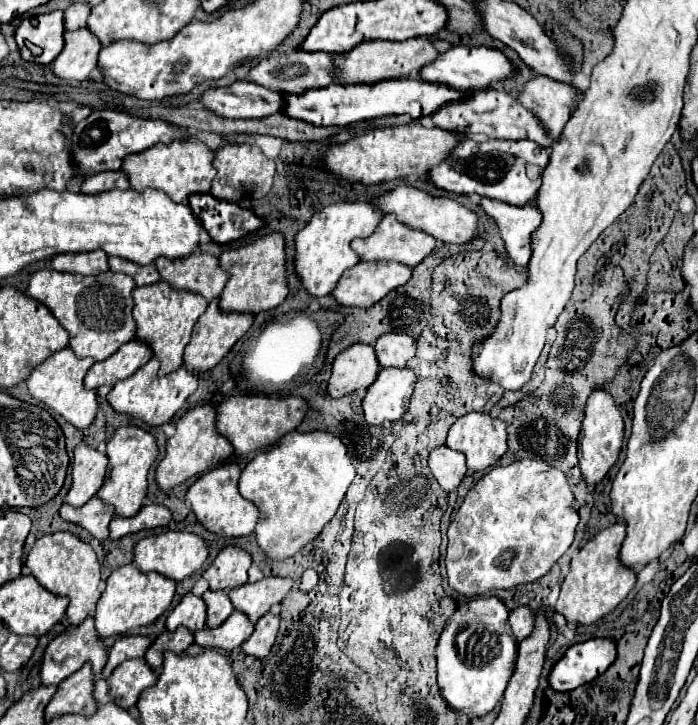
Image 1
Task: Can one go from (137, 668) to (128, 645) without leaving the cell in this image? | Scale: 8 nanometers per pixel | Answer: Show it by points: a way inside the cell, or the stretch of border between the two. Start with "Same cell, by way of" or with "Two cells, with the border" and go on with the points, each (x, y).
Two cells, with the border (102, 677), (108, 678), (111, 675), (111, 672), (113, 672), (113, 670), (119, 664), (125, 663), (127, 660), (144, 657)

